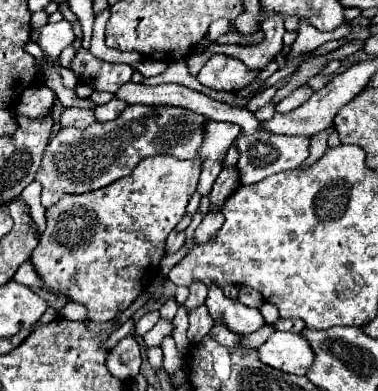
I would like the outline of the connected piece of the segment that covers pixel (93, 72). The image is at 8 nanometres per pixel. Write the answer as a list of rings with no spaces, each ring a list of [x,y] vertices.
[[[80,47],[70,63],[70,71],[78,77],[80,83],[92,87],[94,91],[110,91],[116,93],[116,89],[130,81],[134,75],[134,69],[130,65],[116,65],[106,63],[102,59],[96,59],[88,49]]]

